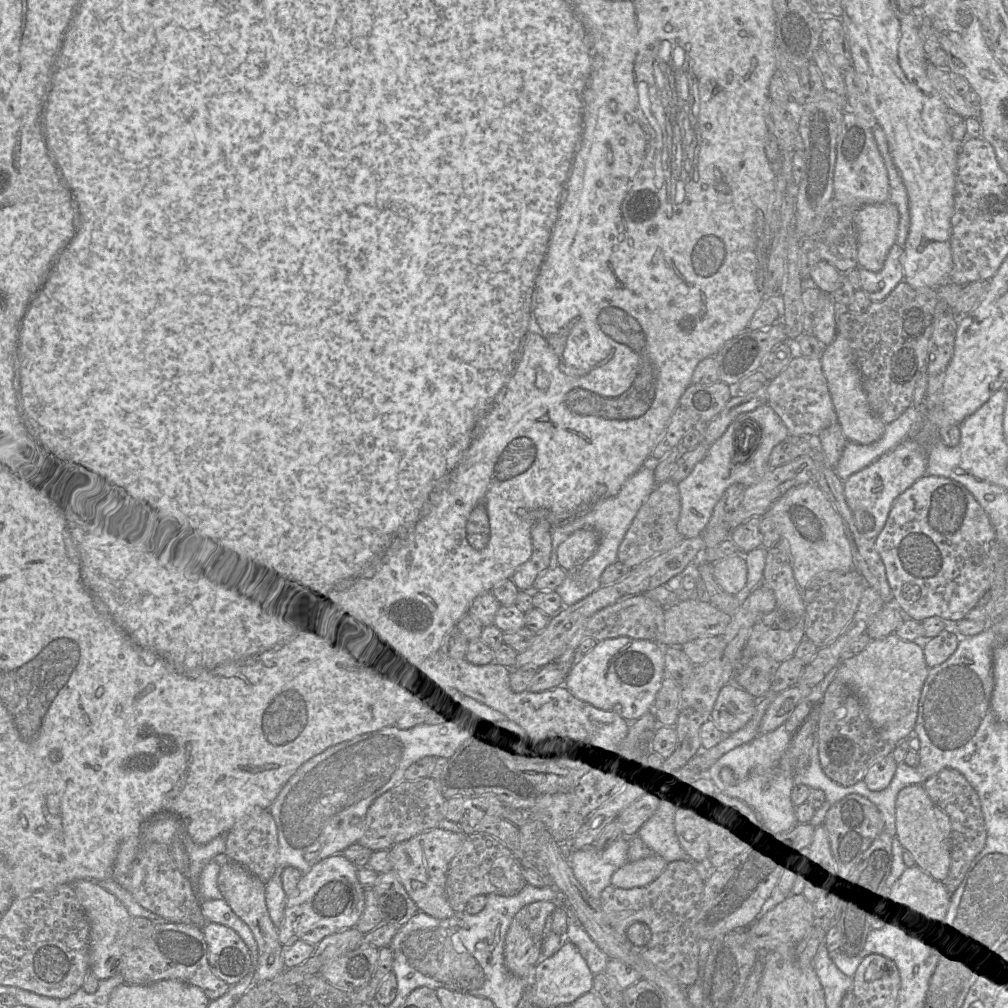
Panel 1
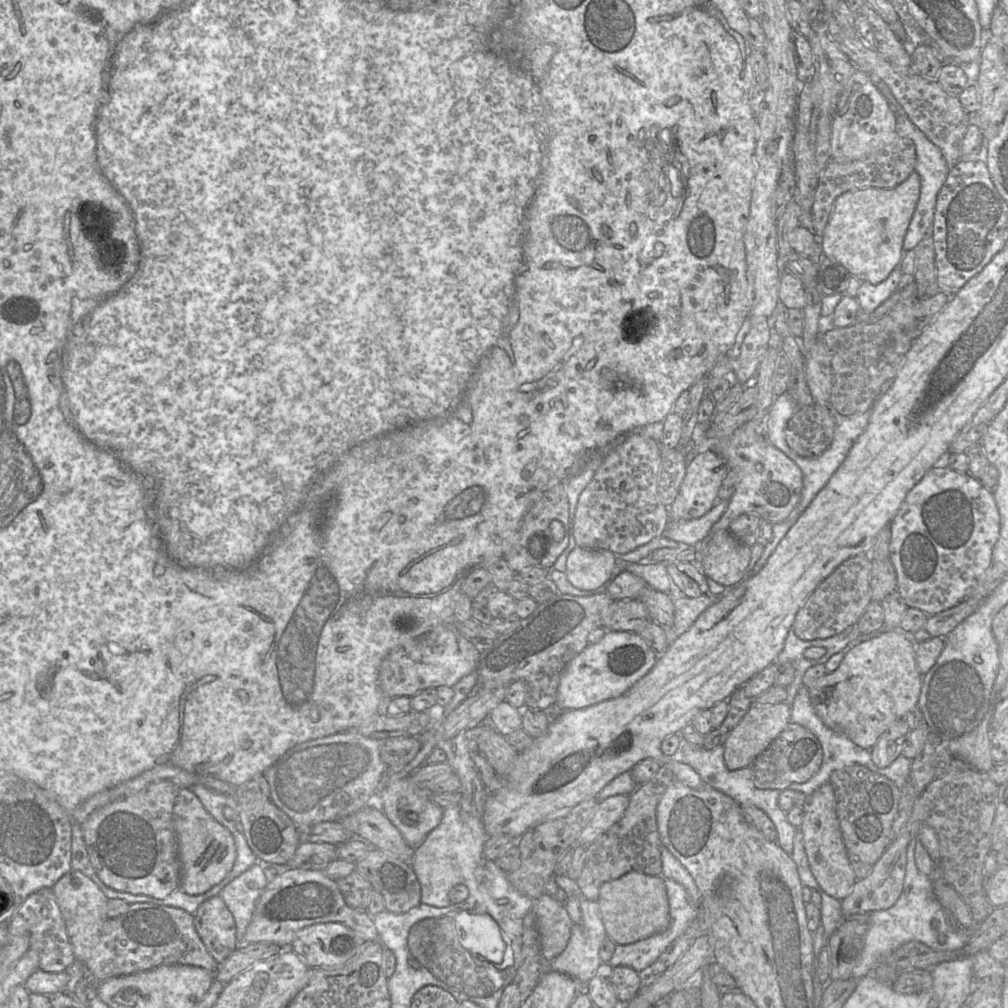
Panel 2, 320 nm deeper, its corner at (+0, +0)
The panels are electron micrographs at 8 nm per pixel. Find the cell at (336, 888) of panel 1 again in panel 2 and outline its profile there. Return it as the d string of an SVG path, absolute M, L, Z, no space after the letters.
M288 869L267 885L257 900L241 944L271 942L288 948L300 929L318 923L338 922L351 928L365 942L378 940L373 917L367 911L347 906L336 883L320 870Z

